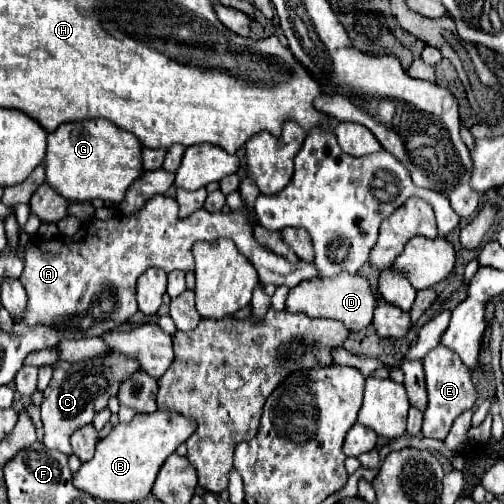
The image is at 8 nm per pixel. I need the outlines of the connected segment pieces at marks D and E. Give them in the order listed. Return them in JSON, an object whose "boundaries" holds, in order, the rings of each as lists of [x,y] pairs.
{"boundaries":[[[[341,272],[335,278],[303,280],[301,284],[297,284],[297,288],[289,290],[285,308],[291,312],[305,312],[307,316],[331,318],[331,320],[345,324],[345,328],[349,328],[351,332],[359,332],[371,324],[377,300],[379,300],[379,294],[375,294],[371,290],[371,284],[367,282],[367,278],[363,278],[359,274],[351,276],[349,272]]],[[[443,346],[433,348],[423,358],[423,366],[425,366],[425,380],[427,380],[427,392],[429,392],[429,406],[423,412],[423,428],[421,428],[421,434],[425,438],[445,440],[447,434],[449,434],[449,428],[451,428],[453,420],[461,412],[473,408],[473,404],[477,400],[477,392],[475,392],[475,386],[471,382],[469,368],[461,362],[461,358],[455,352],[447,350]]]]}

